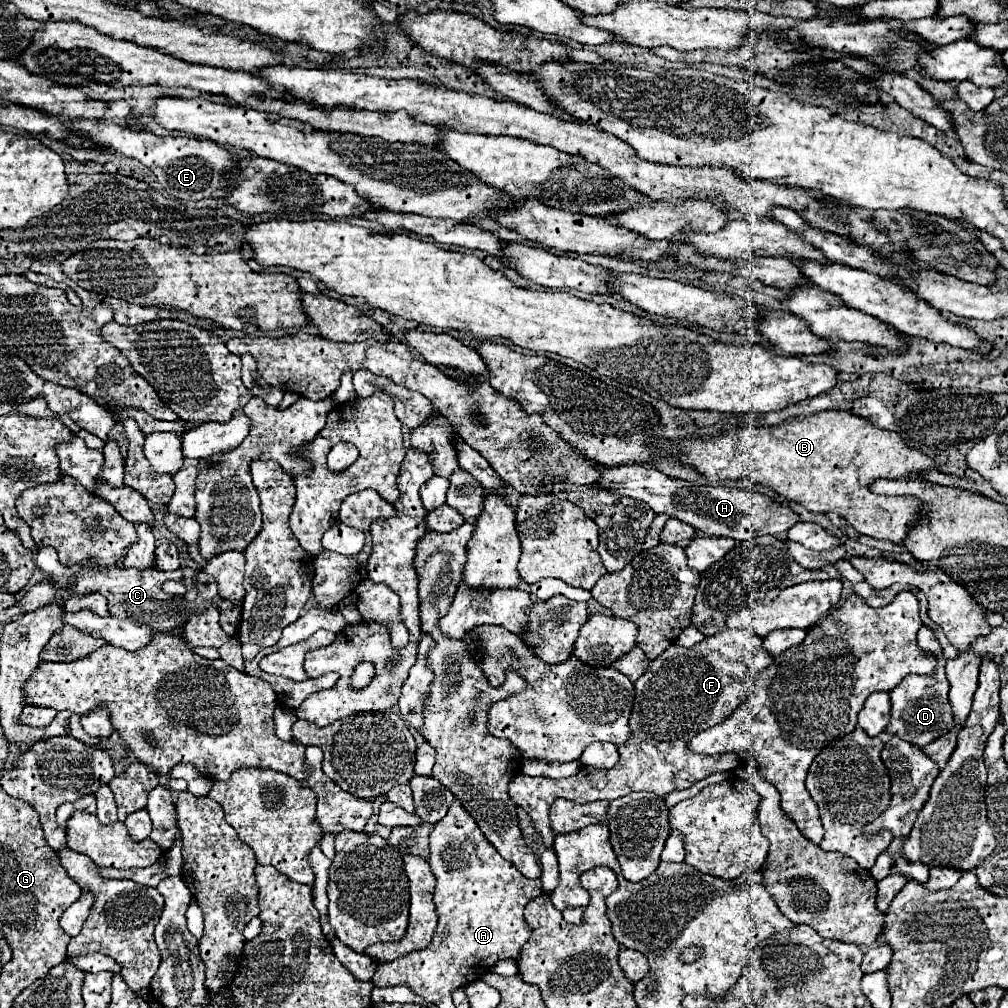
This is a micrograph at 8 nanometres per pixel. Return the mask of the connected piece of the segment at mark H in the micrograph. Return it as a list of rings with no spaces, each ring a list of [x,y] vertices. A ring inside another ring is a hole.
[[[626,464],[626,466],[596,466],[600,478],[594,488],[608,490],[612,494],[630,496],[646,502],[656,514],[668,514],[672,518],[684,520],[686,524],[702,530],[706,536],[728,536],[732,540],[752,540],[764,534],[782,536],[788,532],[800,518],[784,504],[772,504],[770,498],[738,490],[738,488],[720,488],[720,486],[700,486],[688,480],[668,478],[662,472],[648,468],[644,464]]]

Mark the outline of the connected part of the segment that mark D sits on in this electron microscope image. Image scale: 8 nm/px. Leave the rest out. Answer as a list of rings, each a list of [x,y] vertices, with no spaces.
[[[922,626],[918,630],[918,646],[924,654],[930,654],[938,660],[934,674],[926,674],[926,676],[918,676],[918,674],[910,674],[906,676],[900,686],[896,686],[896,690],[890,692],[890,700],[892,700],[892,720],[890,726],[886,726],[884,732],[894,734],[918,748],[924,748],[926,744],[942,738],[944,734],[948,734],[954,728],[954,714],[950,708],[950,700],[948,700],[948,678],[944,674],[944,654],[940,650],[940,644],[936,642],[934,634]]]

